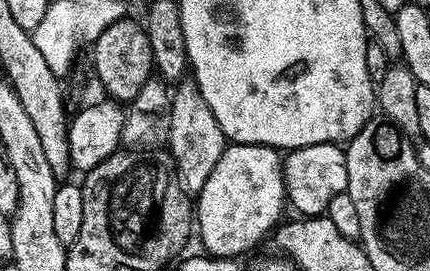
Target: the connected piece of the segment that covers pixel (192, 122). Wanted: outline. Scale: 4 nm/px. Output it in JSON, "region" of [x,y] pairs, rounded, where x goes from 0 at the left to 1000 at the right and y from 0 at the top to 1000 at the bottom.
{"region":[[[426,292],[398,351],[398,435],[386,539],[414,664],[437,712],[465,708],[528,535],[530,520],[514,480],[514,461],[507,458],[507,443],[498,443],[498,421],[479,384],[477,362],[444,292]]]}

